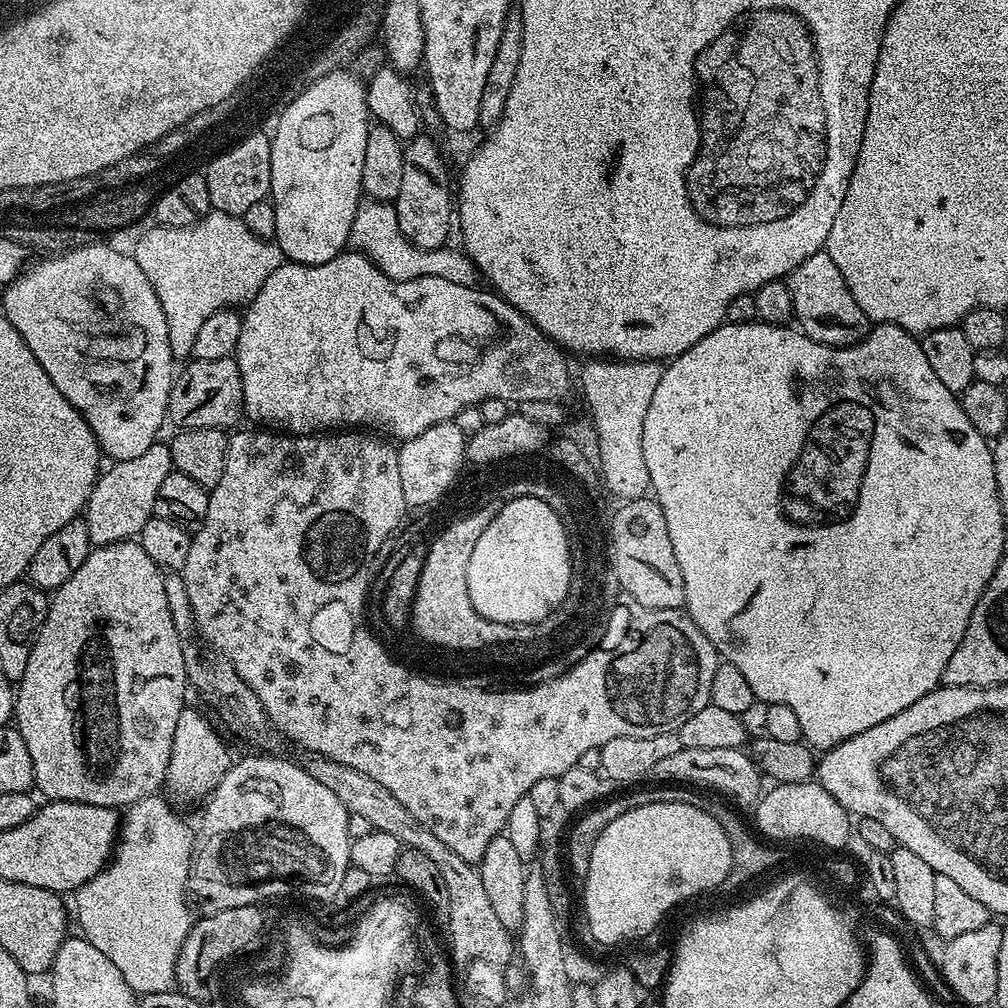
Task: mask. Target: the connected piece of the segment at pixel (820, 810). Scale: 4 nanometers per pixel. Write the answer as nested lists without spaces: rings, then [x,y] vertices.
[[[811,779],[797,784],[777,783],[761,795],[754,811],[754,824],[763,825],[772,836],[815,836],[817,840],[827,841],[830,850],[840,850],[848,840],[848,832],[850,836],[848,811],[819,782]]]

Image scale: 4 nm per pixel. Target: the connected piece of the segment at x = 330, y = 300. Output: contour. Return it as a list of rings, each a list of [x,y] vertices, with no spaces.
[[[345,250],[339,256],[330,258],[330,262],[322,262],[321,264],[294,264],[291,262],[281,262],[278,270],[274,270],[274,274],[270,274],[270,278],[266,278],[266,282],[262,282],[262,286],[258,290],[256,297],[248,301],[242,312],[240,321],[240,333],[238,334],[238,346],[234,353],[234,359],[238,370],[242,374],[242,394],[244,395],[244,410],[247,419],[257,420],[257,425],[267,426],[272,430],[283,430],[288,434],[298,436],[307,436],[315,433],[317,430],[332,430],[337,426],[363,426],[365,429],[371,430],[376,434],[383,434],[385,437],[393,438],[397,436],[397,441],[403,442],[414,438],[418,434],[422,434],[422,430],[430,430],[430,426],[438,426],[447,420],[455,421],[456,416],[463,408],[471,408],[478,406],[486,398],[502,398],[511,402],[513,405],[519,406],[527,400],[559,400],[565,399],[564,395],[571,390],[572,384],[574,388],[574,376],[568,373],[568,364],[564,361],[565,353],[559,344],[555,344],[551,338],[542,330],[538,330],[538,326],[534,326],[534,322],[530,318],[526,318],[517,308],[510,306],[510,302],[503,300],[501,296],[497,296],[495,291],[487,290],[483,292],[483,287],[477,286],[458,286],[458,282],[446,282],[446,278],[414,278],[413,280],[392,280],[386,274],[382,274],[382,270],[378,270],[378,266],[374,266],[374,262],[370,262],[370,258],[365,256],[363,252],[355,250]]]

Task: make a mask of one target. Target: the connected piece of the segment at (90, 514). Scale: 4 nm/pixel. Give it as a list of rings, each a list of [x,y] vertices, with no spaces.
[[[157,442],[138,458],[126,458],[109,463],[96,477],[96,485],[90,490],[88,503],[84,505],[82,518],[94,546],[113,544],[139,537],[142,526],[153,516],[154,498],[158,498],[158,486],[162,486],[166,474],[174,471],[172,449],[167,443]]]

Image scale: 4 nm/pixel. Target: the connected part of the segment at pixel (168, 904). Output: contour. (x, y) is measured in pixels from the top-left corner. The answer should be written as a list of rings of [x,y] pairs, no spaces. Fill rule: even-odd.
[[[160,794],[147,796],[139,800],[137,804],[131,805],[131,807],[123,813],[120,835],[118,837],[119,843],[117,843],[112,859],[108,861],[107,868],[102,869],[94,878],[87,880],[85,884],[83,884],[81,888],[77,888],[74,893],[74,899],[76,899],[74,920],[75,923],[76,920],[80,923],[80,928],[84,931],[81,932],[83,939],[89,940],[97,950],[102,950],[102,954],[106,954],[106,958],[110,958],[110,962],[114,962],[114,966],[118,966],[118,971],[121,972],[122,978],[126,978],[126,986],[130,986],[132,991],[137,994],[158,994],[159,992],[173,991],[175,986],[176,963],[180,961],[180,951],[192,929],[194,912],[186,899],[186,889],[188,886],[188,871],[190,870],[190,862],[192,861],[194,832],[191,827],[188,829],[187,826],[180,821],[180,816],[175,810],[177,811],[177,809]]]

